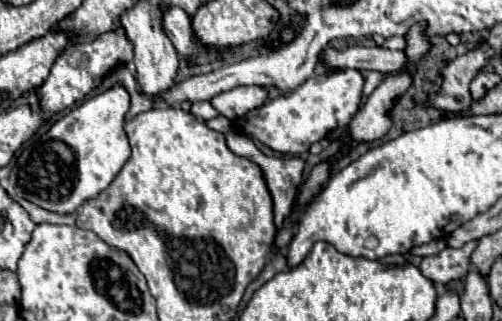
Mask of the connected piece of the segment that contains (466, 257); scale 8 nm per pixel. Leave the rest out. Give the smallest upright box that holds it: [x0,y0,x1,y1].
[420,241,476,285]

